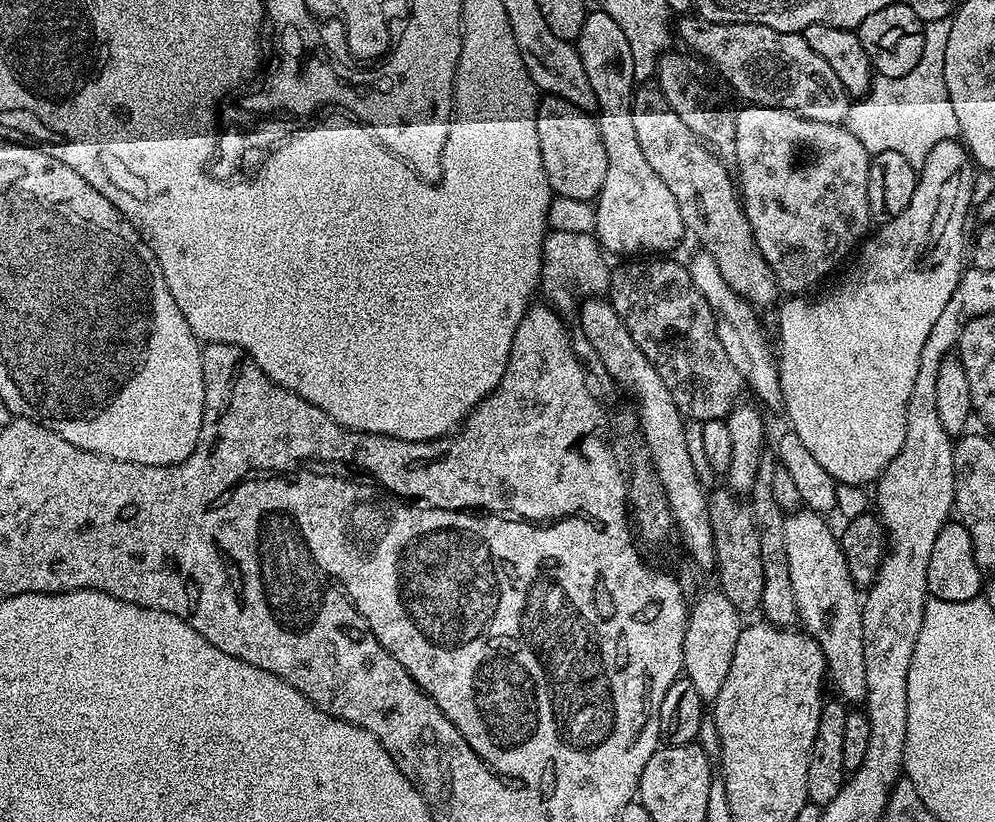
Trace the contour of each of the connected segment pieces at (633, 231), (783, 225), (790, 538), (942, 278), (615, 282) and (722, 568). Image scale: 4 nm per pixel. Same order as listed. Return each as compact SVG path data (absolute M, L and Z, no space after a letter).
M595 9L589 11L588 18L584 20L576 45L591 89L594 90L600 140L607 158L606 179L594 202L594 235L610 254L636 256L669 253L666 251L674 249L686 236L686 229L674 194L651 169L638 143L632 112L636 81L626 34L612 16Z
M760 104L744 106L744 109L739 109L736 112L736 158L734 168L737 168L735 168L735 171L738 173L738 191L742 197L744 213L752 227L758 250L766 258L772 273L776 275L776 285L780 287L781 293L808 294L804 292L810 291L823 276L830 275L848 255L851 257L857 251L861 241L869 235L868 224L873 223L870 214L870 198L868 197L869 163L870 153L862 146L862 142L858 142L858 138L854 138L854 134L850 134L850 130L844 124L814 122L810 118L802 118L790 110L763 108Z
M809 510L789 511L785 515L784 533L786 558L790 562L790 586L794 586L799 623L803 631L816 639L822 650L826 676L831 687L833 684L840 691L838 696L841 701L860 706L866 694L866 654L860 613L862 596L850 578L837 533L832 533L824 520L827 519L821 513Z
M959 139L938 142L934 150L926 158L926 162L918 170L918 179L914 198L910 198L910 206L898 214L890 222L879 225L871 238L863 241L858 255L855 257L856 265L848 272L848 277L837 286L833 292L825 294L821 300L816 300L808 305L804 298L788 298L780 308L780 348L778 344L778 363L780 366L780 381L782 382L782 394L784 395L783 411L788 412L788 420L791 431L802 438L803 445L810 450L812 457L833 476L837 484L871 485L880 479L886 470L886 466L902 450L902 442L906 442L906 406L910 402L910 390L914 390L914 378L918 375L918 358L922 358L922 345L926 343L926 337L934 322L942 314L946 302L954 294L954 290L960 281L960 275L966 267L966 236L964 240L964 223L968 220L968 207L974 204L972 199L972 187L976 185L978 172L972 163L972 157L968 149Z
M636 258L633 264L624 264L611 273L611 280L606 291L612 309L622 318L626 330L630 330L630 338L650 358L654 370L658 370L658 378L666 382L666 390L674 398L680 415L688 420L722 420L730 415L741 399L740 391L745 391L744 379L738 374L734 362L730 362L730 354L722 346L716 329L716 319L706 302L700 296L698 286L690 278L687 267L670 258Z
M720 486L708 497L708 513L710 514L710 530L714 530L714 550L716 551L716 567L714 575L720 579L719 591L734 602L741 614L756 612L762 602L762 586L764 571L762 570L762 546L758 538L756 520L752 516L751 507L744 504L739 495L727 486Z

